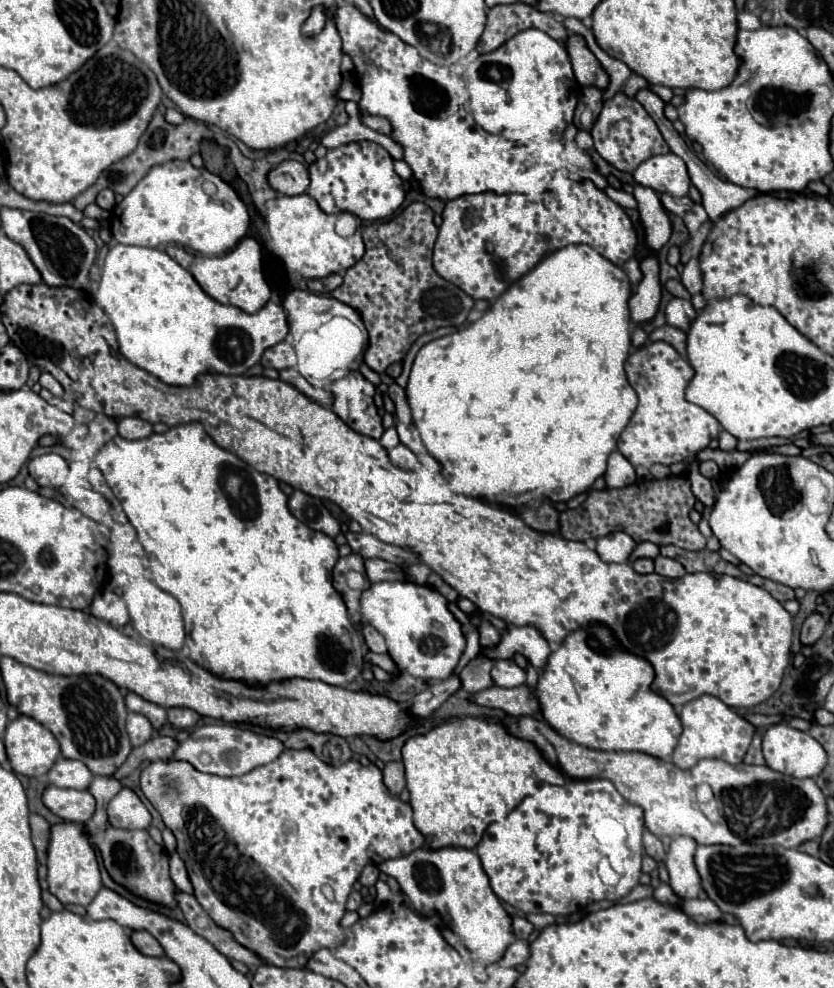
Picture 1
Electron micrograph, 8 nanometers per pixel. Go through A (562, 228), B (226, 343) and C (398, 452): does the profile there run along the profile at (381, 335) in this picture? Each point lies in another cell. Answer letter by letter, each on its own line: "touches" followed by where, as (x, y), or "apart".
A: touches (442, 276)
B: apart
C: apart

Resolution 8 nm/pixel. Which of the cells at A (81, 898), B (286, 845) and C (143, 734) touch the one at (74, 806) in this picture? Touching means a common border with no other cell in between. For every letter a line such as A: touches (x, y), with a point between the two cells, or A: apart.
A: touches (71, 822)
B: apart
C: apart

